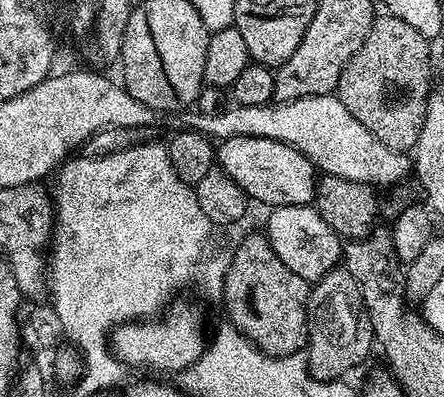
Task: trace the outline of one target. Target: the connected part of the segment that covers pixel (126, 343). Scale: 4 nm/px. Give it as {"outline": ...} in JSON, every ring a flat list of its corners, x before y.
{"outline":[[174,303,160,318,135,320,118,324,111,333,114,356,126,366,154,368,157,372,184,373,205,353,207,332,201,325,201,316,185,304]]}

